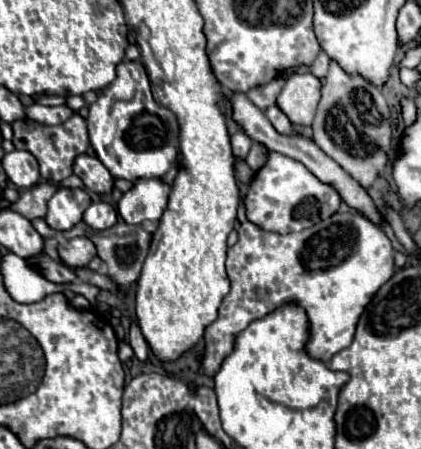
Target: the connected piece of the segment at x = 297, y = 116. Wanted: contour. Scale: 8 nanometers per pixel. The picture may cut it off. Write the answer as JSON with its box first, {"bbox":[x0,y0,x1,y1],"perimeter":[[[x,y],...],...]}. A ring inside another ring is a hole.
{"bbox":[276,74,322,126],"perimeter":[[[294,74],[286,80],[276,104],[292,124],[310,126],[320,102],[320,88],[322,84],[314,74]]]}

